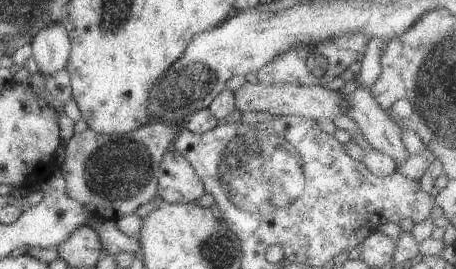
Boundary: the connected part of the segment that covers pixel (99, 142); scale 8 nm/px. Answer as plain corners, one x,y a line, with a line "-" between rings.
147,122
126,135
121,133
102,135
89,128
83,132
75,133
69,140
69,144
65,146
65,160
59,166
59,170
66,180
68,198
79,202
89,215
99,217
103,221
116,221
123,215
133,214
138,206
141,207
158,194
157,176
161,159
180,130
180,126
173,124

